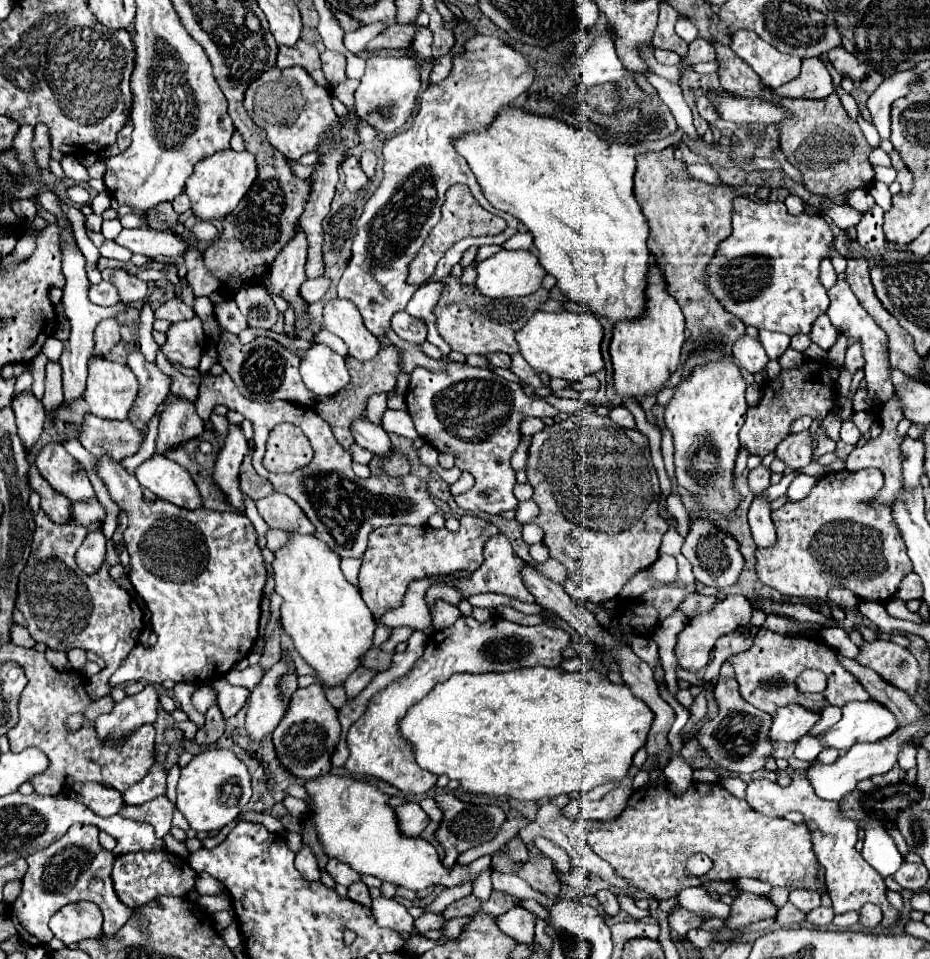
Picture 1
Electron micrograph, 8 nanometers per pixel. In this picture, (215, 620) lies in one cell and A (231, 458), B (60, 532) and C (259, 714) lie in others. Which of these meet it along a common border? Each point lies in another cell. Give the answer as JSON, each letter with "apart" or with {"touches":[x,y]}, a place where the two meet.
{"A":{"touches":[237,512]},"B":{"touches":[130,651]},"C":"apart"}

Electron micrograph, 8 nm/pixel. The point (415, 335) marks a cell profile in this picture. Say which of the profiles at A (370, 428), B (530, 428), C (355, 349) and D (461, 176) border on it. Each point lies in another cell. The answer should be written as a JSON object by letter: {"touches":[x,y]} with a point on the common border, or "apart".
{"A":"apart","B":"apart","C":"apart","D":{"touches":[393,316]}}

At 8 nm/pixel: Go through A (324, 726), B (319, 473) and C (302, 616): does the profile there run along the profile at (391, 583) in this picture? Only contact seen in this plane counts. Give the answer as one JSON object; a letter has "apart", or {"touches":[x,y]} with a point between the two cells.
{"A":"apart","B":{"touches":[387,526]},"C":{"touches":[365,602]}}

